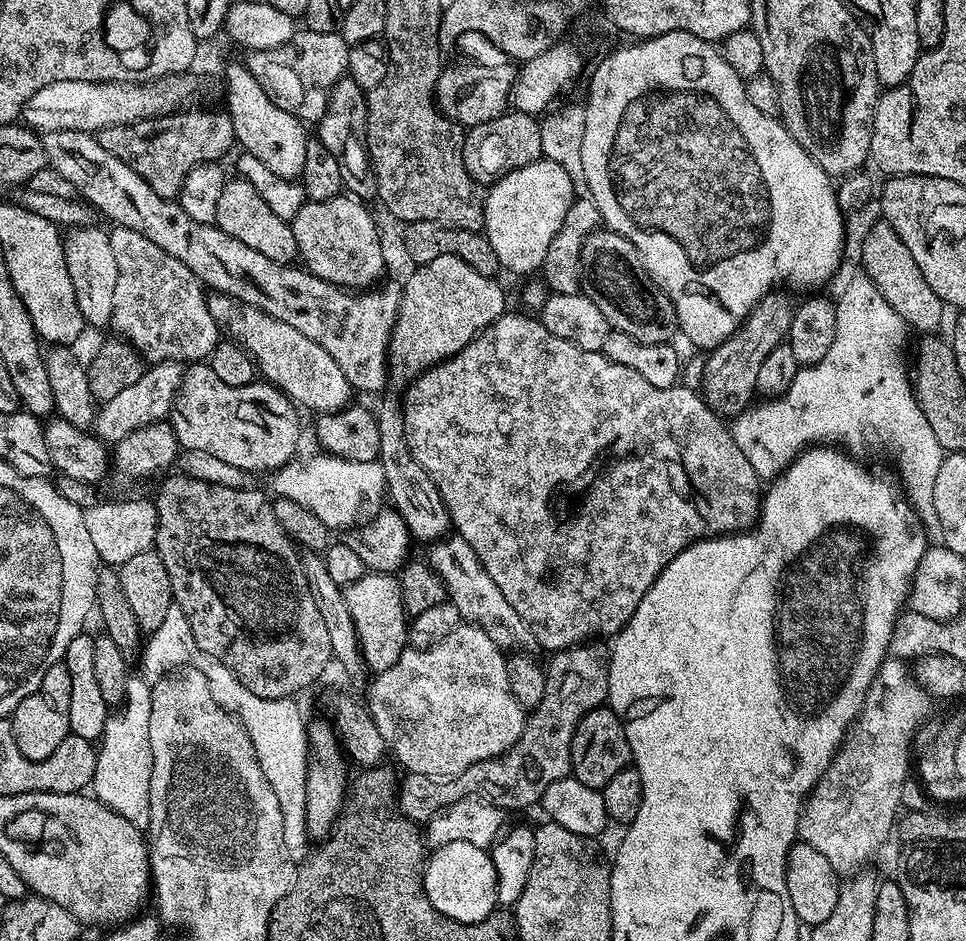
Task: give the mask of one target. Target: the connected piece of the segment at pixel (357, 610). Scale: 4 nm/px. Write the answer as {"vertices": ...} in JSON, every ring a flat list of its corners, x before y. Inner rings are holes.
{"vertices":[[368,570,362,578,347,585,343,589,343,594,356,627,363,663,373,673,394,666,394,662,398,662,400,655,409,647,408,625,410,623,410,616,405,611,402,590,397,577,387,572]]}

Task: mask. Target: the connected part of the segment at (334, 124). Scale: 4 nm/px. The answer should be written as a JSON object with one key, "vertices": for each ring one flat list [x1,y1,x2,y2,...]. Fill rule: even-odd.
{"vertices":[[346,74,330,90,324,117,318,122,318,139,334,158,338,158,338,170,342,170,342,182,352,196,363,202,376,196,376,176,368,160,368,146,364,143,364,131,368,121,368,98,366,90,358,86]]}

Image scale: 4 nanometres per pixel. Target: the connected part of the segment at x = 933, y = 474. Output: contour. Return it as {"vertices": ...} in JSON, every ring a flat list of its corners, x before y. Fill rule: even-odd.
{"vertices":[[857,274,844,289,841,290,840,296,836,300,836,317,838,318,838,326,834,330,834,343,830,346,830,350,826,350,826,358,822,358,817,364,801,367,796,377,792,379,792,384,787,390,781,392,775,398,765,399,765,404,759,402,753,403,735,416,731,421,730,427,734,442,738,442,738,450,742,450,742,454,746,454,746,458,750,462,750,466,754,466,754,474,760,476,761,481,771,482,800,455,801,451,809,446,843,446,845,449,853,450,859,444,885,444,892,451,892,456,896,459,896,464,900,467,899,483,904,483,903,491,906,493,907,499,910,501,916,513,920,515,924,521,924,531,929,537,939,538,942,534,942,526,938,526,938,514,934,510,934,478,938,478,938,466,942,466,946,455,944,448,938,442,938,438,934,438,934,430,930,430,930,422,926,422,926,414,922,414,922,406,918,406,916,394,912,387,912,376,910,375,910,364,904,361,904,347,908,344,908,334,910,335,909,324,906,323,895,312,894,307,882,296,878,290,878,286,874,284,871,278,863,274]]}

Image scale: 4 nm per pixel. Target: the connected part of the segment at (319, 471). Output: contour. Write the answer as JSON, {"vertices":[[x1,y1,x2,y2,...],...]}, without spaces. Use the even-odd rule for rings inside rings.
{"vertices":[[317,452,312,456,294,458,277,469,271,477,272,486,277,497,290,498,299,505,306,506,311,513,326,525,331,531,336,532,338,528,350,530,359,526,377,515,386,500,387,484,385,482,385,471,379,461,353,462,349,459,338,458,325,452]]}

